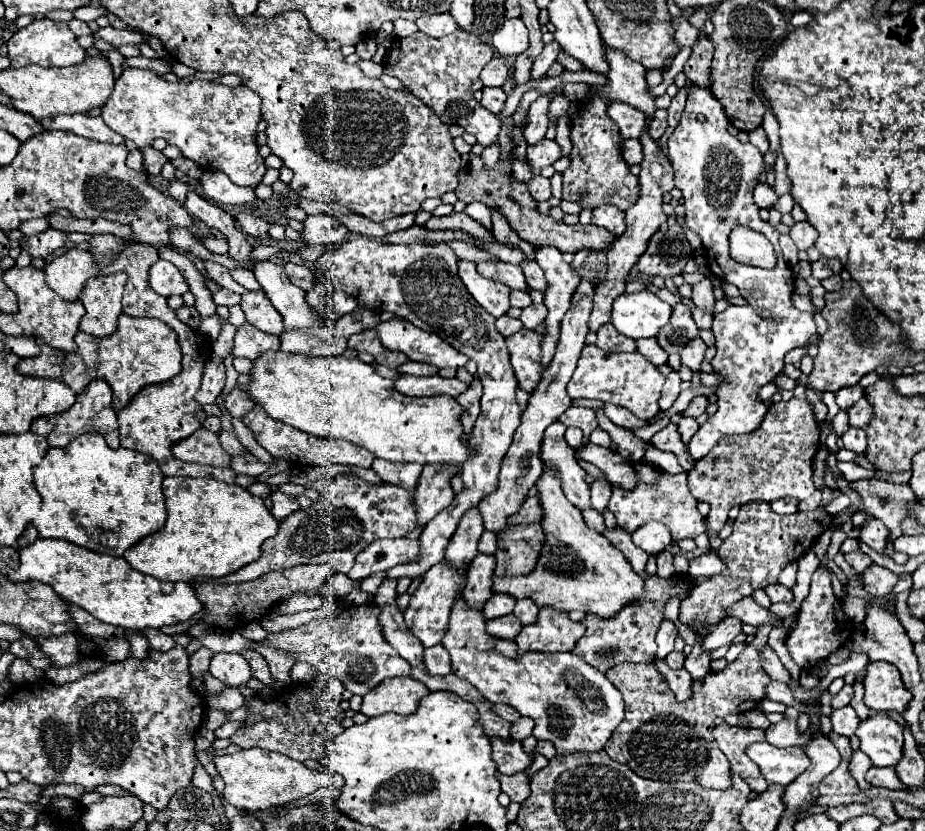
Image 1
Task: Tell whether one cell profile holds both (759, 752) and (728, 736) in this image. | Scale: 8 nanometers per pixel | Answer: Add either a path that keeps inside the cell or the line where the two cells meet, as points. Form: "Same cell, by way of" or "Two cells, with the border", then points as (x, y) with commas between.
Two cells, with the border (766, 740), (749, 745), (745, 753), (747, 753), (749, 759), (754, 761), (754, 764), (758, 765), (762, 776), (767, 780), (768, 784)

